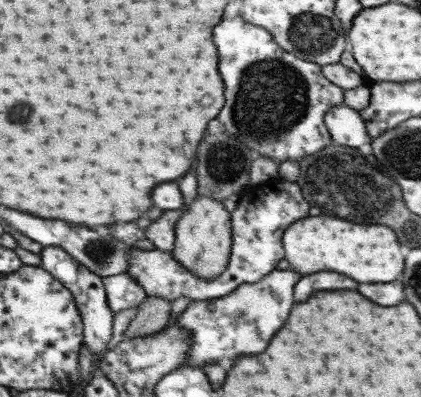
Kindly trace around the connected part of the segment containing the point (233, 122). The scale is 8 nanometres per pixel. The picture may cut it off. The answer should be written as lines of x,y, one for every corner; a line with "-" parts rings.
244,17
224,19
214,29
214,41
218,43
222,55
222,77
226,79
226,107
222,109
222,115
218,119
226,125
230,135
234,135
238,141
261,156
272,157
278,164
288,160
300,162
306,156
336,143
326,125
325,117
334,106
345,103
346,90
332,83
323,74
322,64
286,51
274,39
273,32
250,23

